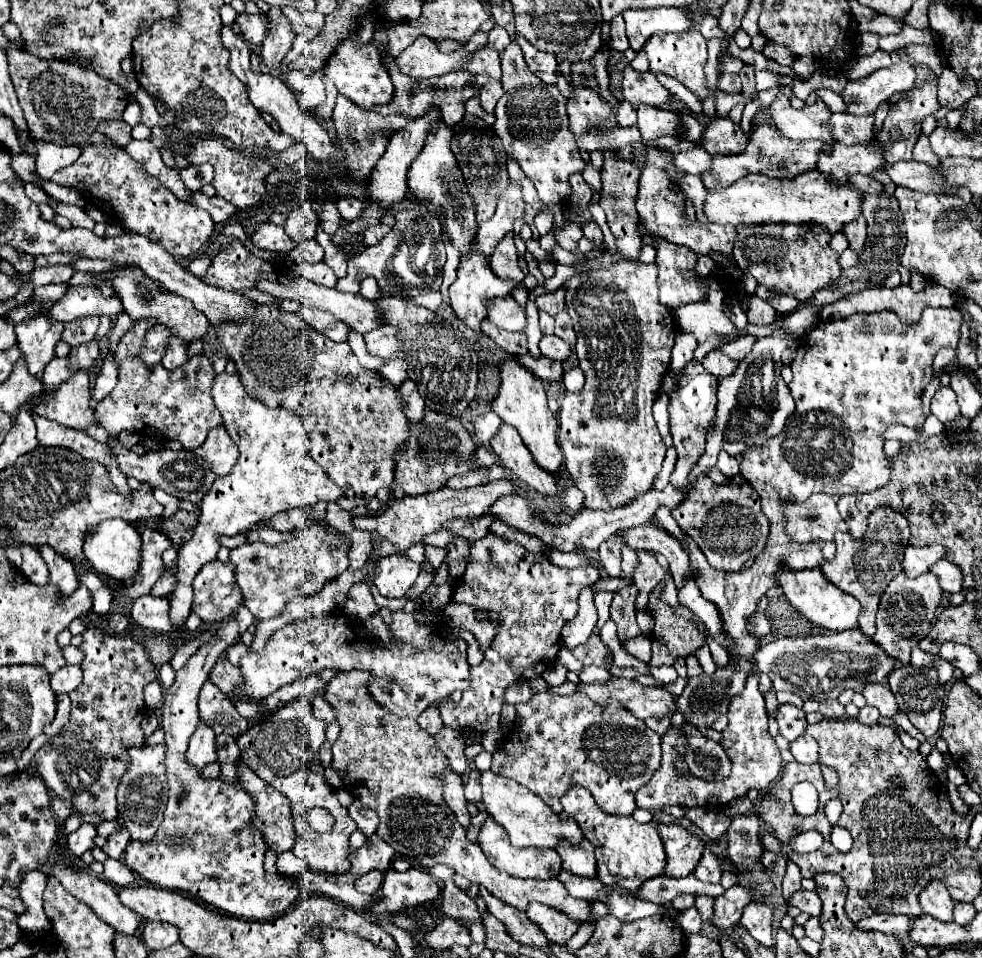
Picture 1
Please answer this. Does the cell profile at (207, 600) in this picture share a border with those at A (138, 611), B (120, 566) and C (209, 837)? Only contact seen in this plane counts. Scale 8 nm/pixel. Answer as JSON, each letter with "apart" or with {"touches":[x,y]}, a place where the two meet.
{"A":"apart","B":"apart","C":{"touches":[226,620]}}

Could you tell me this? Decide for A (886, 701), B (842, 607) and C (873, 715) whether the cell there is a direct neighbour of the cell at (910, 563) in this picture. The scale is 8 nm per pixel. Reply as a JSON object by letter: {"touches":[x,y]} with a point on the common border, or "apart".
{"A":"apart","B":"apart","C":"apart"}

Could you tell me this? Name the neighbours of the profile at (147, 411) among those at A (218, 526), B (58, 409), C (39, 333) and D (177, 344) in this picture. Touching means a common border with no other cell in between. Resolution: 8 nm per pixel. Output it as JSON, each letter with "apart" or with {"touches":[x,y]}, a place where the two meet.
{"A":{"touches":[213,402]},"B":{"touches":[96,417]},"C":"apart","D":{"touches":[173,370]}}

